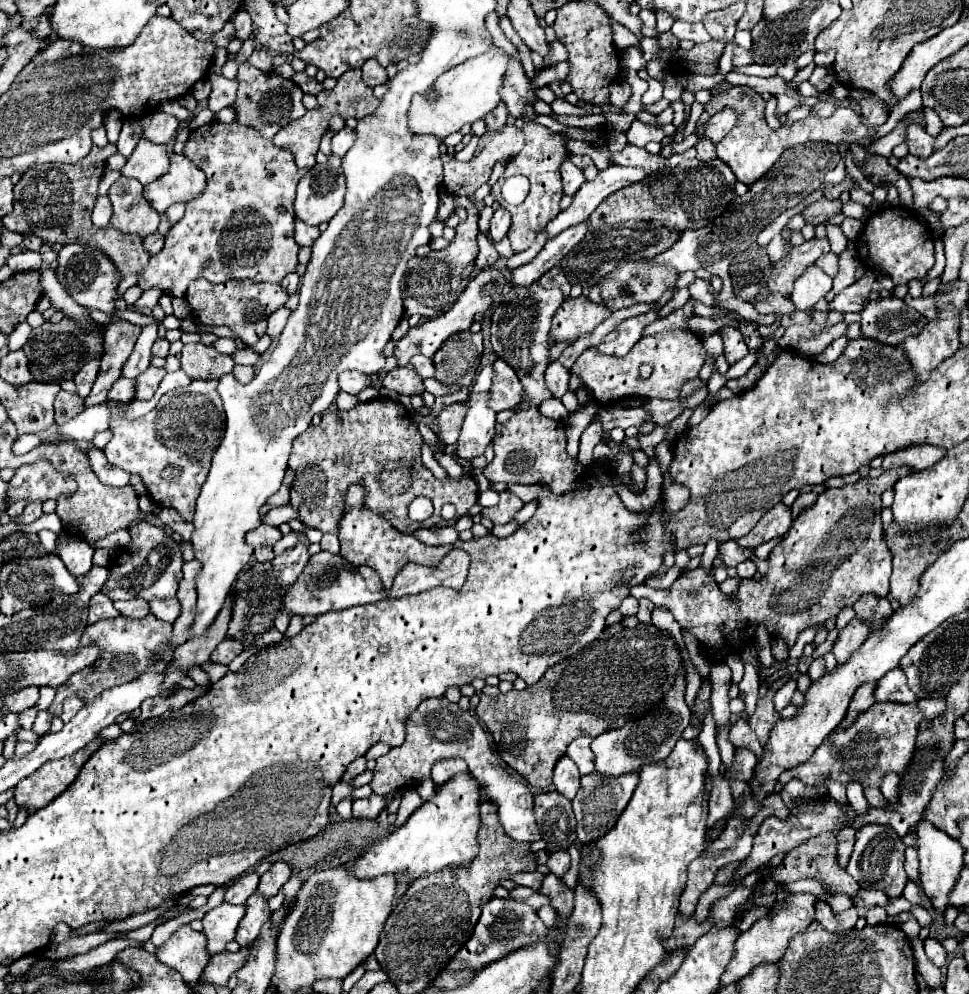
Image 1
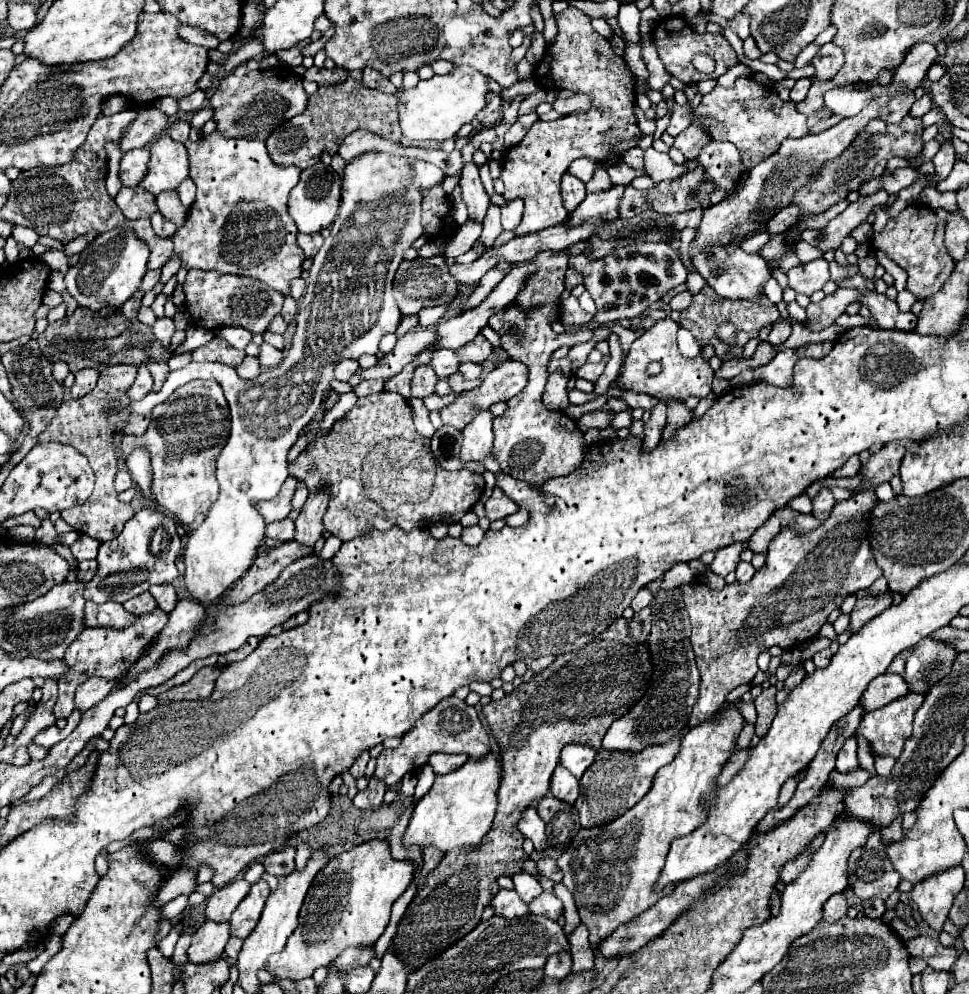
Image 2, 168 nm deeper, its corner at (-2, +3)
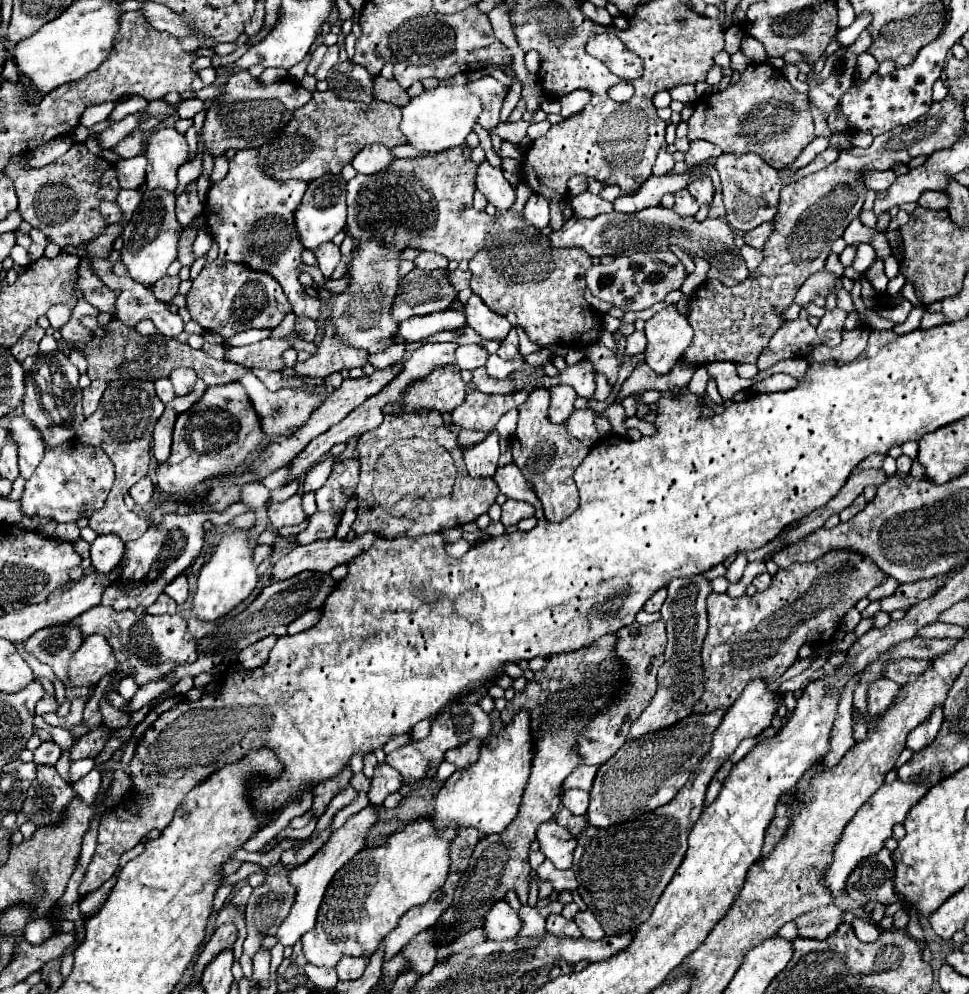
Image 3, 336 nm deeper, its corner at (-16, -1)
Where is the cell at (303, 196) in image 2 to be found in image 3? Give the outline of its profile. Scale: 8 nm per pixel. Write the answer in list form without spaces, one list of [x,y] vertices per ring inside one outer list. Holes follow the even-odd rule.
[[[324,175],[316,181],[310,181],[300,205],[296,207],[294,221],[300,241],[306,249],[314,251],[320,243],[332,241],[332,237],[346,225],[346,181],[340,175]]]

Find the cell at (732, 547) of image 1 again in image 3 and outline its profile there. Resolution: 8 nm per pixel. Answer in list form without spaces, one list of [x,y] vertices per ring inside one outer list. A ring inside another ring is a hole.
[[[738,553],[736,555],[736,559],[728,565],[728,569],[726,569],[726,579],[730,581],[730,583],[736,583],[736,581],[740,581],[740,577],[742,577],[742,573],[744,573],[744,569],[746,569],[746,557],[744,557],[744,553]]]

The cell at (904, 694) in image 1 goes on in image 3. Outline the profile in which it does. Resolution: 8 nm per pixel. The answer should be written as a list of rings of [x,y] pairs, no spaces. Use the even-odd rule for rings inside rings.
[[[880,679],[876,681],[876,685],[872,685],[872,689],[868,689],[868,715],[878,717],[884,715],[884,711],[890,707],[890,703],[898,697],[900,693],[900,685],[896,685],[890,679]]]

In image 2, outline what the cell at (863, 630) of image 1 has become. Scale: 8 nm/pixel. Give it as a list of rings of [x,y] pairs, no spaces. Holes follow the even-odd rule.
[[[886,593],[882,597],[858,599],[854,611],[850,613],[850,633],[856,633],[864,623],[868,623],[876,615],[880,615],[890,605],[892,605],[892,593]]]

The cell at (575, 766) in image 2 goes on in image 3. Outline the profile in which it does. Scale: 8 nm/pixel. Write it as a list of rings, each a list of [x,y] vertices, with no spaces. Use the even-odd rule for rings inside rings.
[[[580,765],[576,771],[572,771],[564,783],[562,783],[562,789],[560,793],[568,791],[568,789],[584,789],[584,791],[590,791],[592,789],[592,781],[594,781],[594,775],[596,775],[596,767],[588,767],[588,765]]]

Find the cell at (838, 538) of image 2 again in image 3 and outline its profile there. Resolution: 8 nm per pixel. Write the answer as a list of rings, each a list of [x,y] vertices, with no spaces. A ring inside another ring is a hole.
[[[834,551],[812,563],[794,563],[788,569],[780,569],[772,579],[770,589],[756,593],[754,597],[742,595],[732,599],[724,593],[712,593],[708,597],[710,627],[702,647],[704,693],[694,705],[694,711],[710,713],[714,709],[730,709],[750,681],[762,679],[772,683],[780,679],[782,673],[798,659],[798,649],[804,643],[826,645],[838,631],[840,621],[848,613],[848,609],[852,609],[862,597],[868,597],[868,593],[876,585],[880,585],[882,577],[884,573],[872,563],[872,559],[860,557],[852,551]]]

